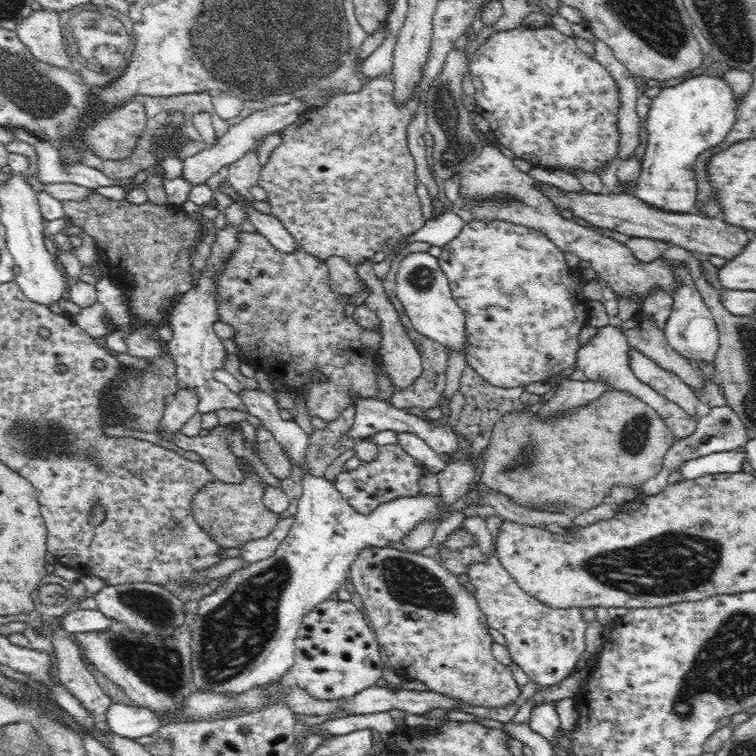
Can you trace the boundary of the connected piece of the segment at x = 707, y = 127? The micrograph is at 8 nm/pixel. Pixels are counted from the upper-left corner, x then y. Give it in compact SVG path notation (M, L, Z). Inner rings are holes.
M694 76L676 86L662 88L658 96L652 98L648 120L644 122L646 140L642 170L636 185L631 188L633 196L657 209L694 212L698 194L693 169L696 159L706 149L714 150L726 136L731 128L730 124L726 124L726 114L734 114L736 105L736 96L721 76ZM710 130L720 136L710 136Z

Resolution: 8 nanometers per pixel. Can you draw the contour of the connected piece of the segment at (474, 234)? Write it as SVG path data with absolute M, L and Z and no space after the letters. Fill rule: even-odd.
M503 219L496 220L474 220L474 222L466 222L462 232L458 234L456 240L451 240L442 247L442 253L435 258L441 272L444 273L445 280L448 281L451 295L456 304L461 307L464 313L465 334L467 346L464 350L466 362L476 371L487 383L500 388L523 387L537 382L544 382L550 378L560 376L561 372L566 369L572 371L577 368L576 352L582 348L578 341L578 336L583 328L582 324L588 320L592 320L591 312L580 308L580 290L582 283L576 276L576 272L572 272L567 264L564 252L560 250L548 237L540 233L538 230L527 228L526 226L516 225Z

